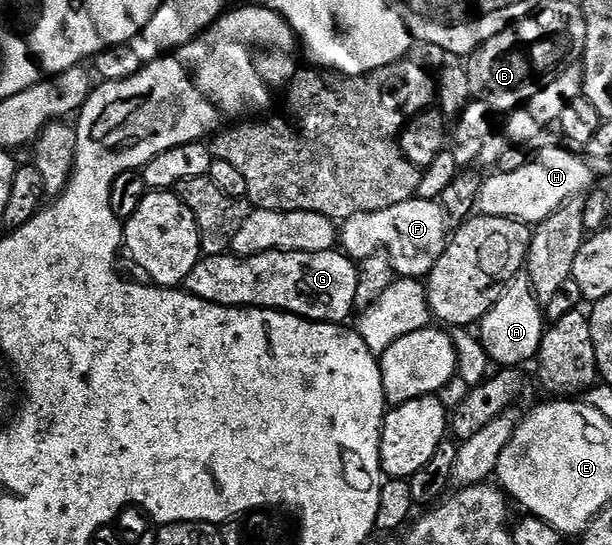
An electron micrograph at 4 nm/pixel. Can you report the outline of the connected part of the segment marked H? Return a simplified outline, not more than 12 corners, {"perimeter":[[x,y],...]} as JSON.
{"perimeter":[[557,145],[491,173],[477,213],[543,222],[595,185],[595,167]]}

